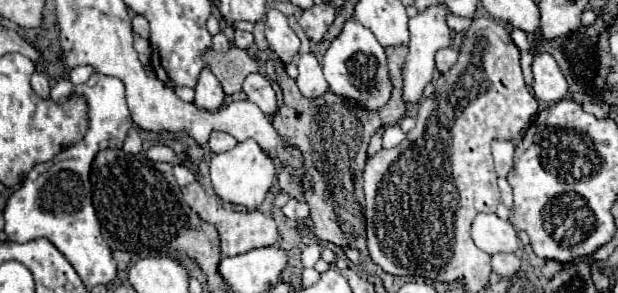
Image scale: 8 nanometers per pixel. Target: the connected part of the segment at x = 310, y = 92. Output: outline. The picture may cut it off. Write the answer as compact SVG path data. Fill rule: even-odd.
M305 53L297 61L299 67L299 77L297 77L297 87L307 99L317 99L319 95L327 93L327 81L323 77L321 65L313 53Z

